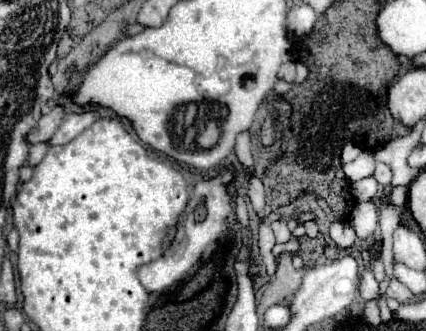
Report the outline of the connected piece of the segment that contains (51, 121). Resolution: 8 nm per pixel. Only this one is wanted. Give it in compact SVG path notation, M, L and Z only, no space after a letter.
M53 108L47 116L41 116L41 120L39 120L39 124L29 132L29 136L27 136L27 142L29 144L39 144L39 142L49 142L51 140L51 136L55 134L55 130L59 128L59 124L63 122L63 116L65 116L65 112L63 112L63 108Z

